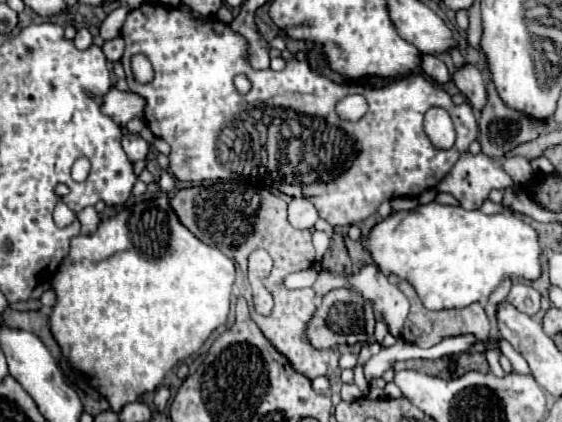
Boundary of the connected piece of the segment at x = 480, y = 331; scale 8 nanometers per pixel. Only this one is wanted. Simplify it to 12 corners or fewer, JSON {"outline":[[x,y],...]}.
{"outline":[[390,277],[408,297],[402,339],[432,347],[446,335],[488,337],[484,307],[430,311],[414,287]]}

